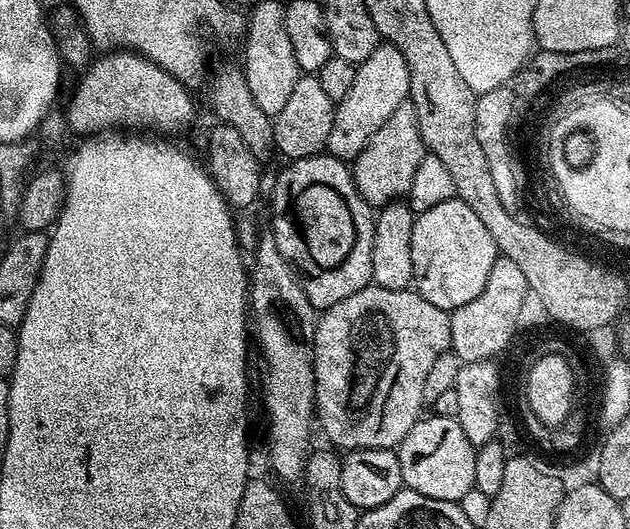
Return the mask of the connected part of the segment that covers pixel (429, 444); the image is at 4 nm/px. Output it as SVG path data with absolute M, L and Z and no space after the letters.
M422 415L396 449L401 482L427 498L460 502L475 487L477 448L463 434L456 416Z

